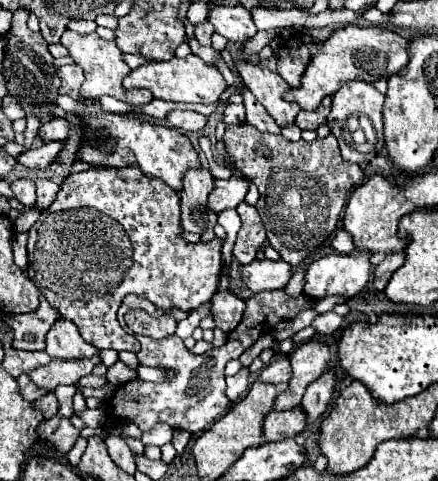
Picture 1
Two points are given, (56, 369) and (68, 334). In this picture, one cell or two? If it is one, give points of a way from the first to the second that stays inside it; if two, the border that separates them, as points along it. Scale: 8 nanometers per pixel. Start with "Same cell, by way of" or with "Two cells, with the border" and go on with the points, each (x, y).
Two cells, with the border (51, 357), (72, 360), (84, 357), (92, 357), (92, 355), (99, 353)

